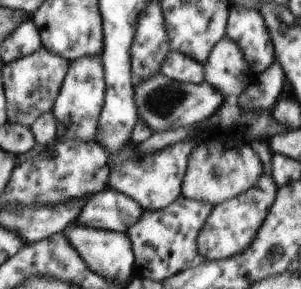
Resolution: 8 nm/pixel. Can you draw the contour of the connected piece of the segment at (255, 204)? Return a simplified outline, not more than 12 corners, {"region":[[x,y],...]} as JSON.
{"region":[[264,172],[216,204],[197,236],[204,260],[237,256],[253,244],[279,186]]}

